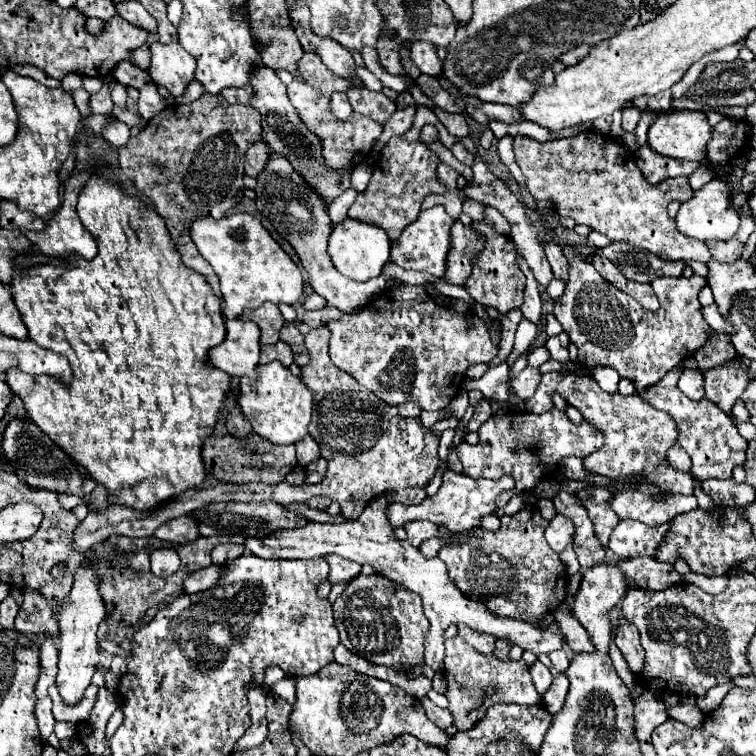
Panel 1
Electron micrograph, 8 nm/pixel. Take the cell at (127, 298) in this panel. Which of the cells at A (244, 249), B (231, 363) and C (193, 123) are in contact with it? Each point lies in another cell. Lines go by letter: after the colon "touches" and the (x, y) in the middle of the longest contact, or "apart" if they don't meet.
A: touches (222, 309)
B: touches (216, 346)
C: touches (181, 259)

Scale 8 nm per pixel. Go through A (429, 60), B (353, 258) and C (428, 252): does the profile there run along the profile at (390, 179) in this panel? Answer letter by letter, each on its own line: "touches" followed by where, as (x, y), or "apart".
A: apart
B: touches (373, 224)
C: touches (406, 226)

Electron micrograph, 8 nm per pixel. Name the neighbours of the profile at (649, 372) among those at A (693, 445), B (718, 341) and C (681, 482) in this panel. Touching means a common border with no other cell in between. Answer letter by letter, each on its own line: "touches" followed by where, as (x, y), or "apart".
A: touches (659, 379)
B: touches (704, 344)
C: touches (582, 375)

